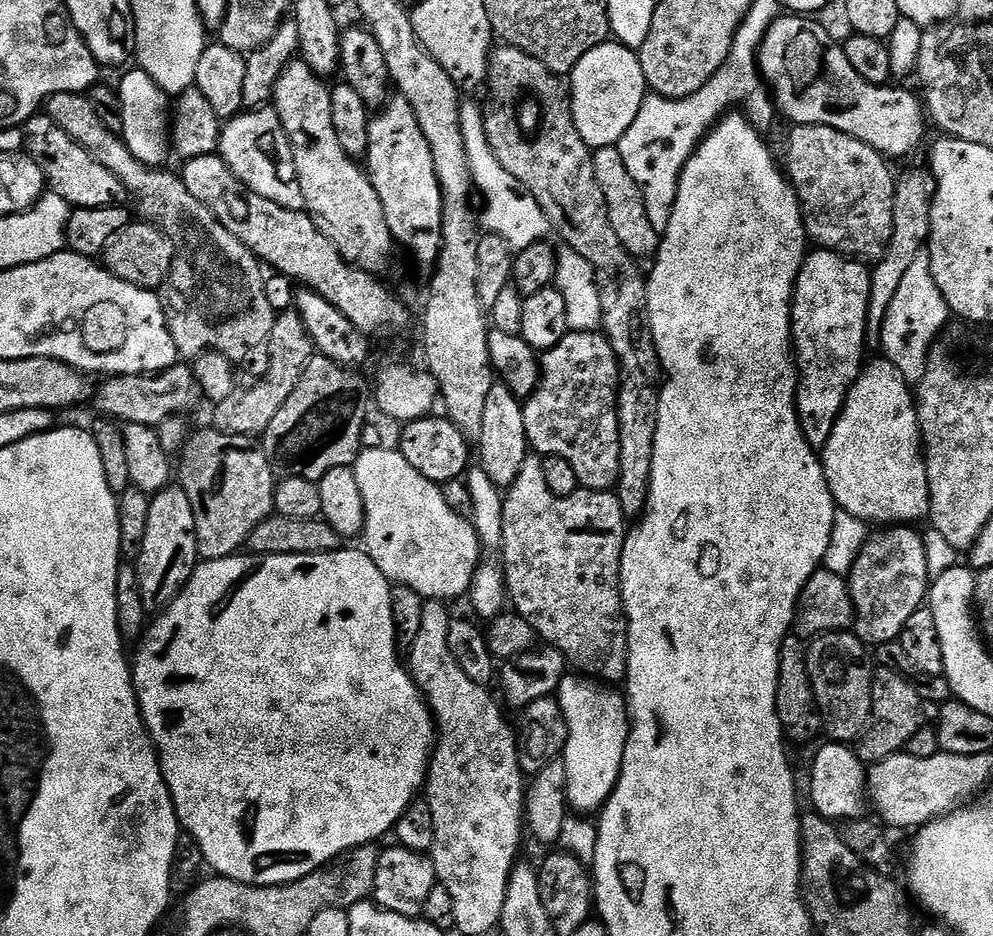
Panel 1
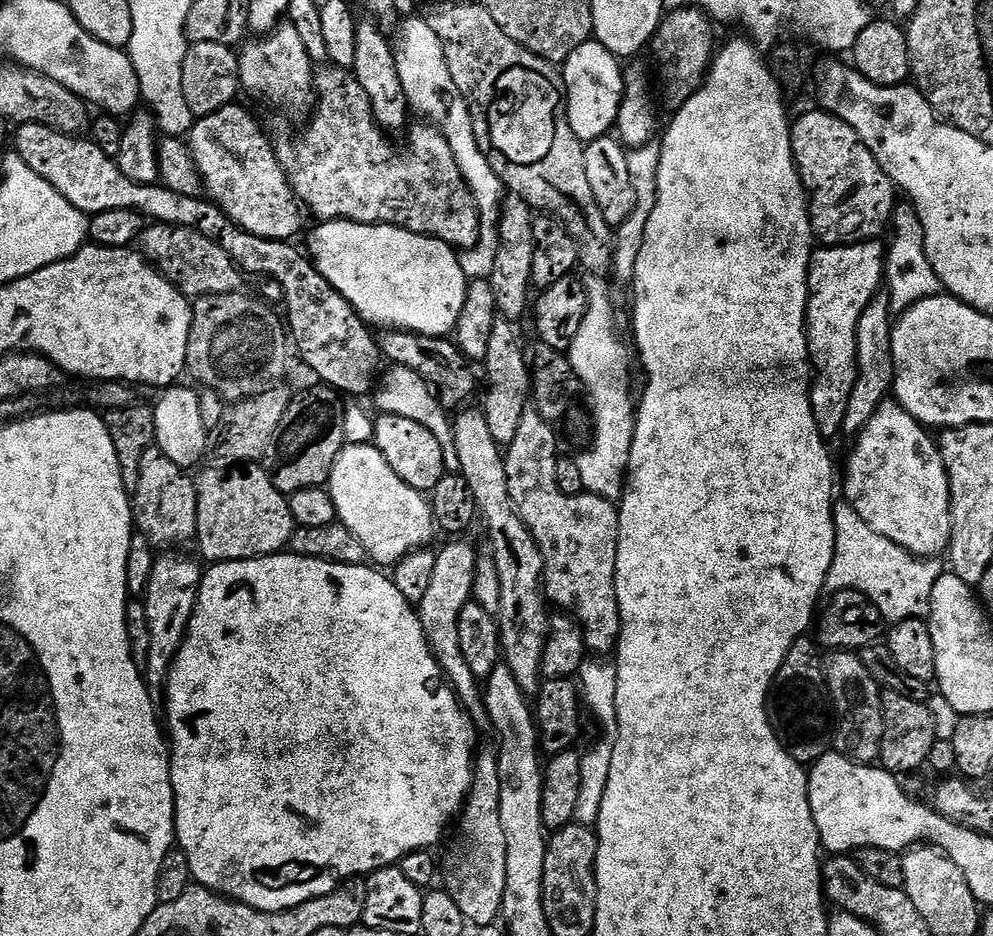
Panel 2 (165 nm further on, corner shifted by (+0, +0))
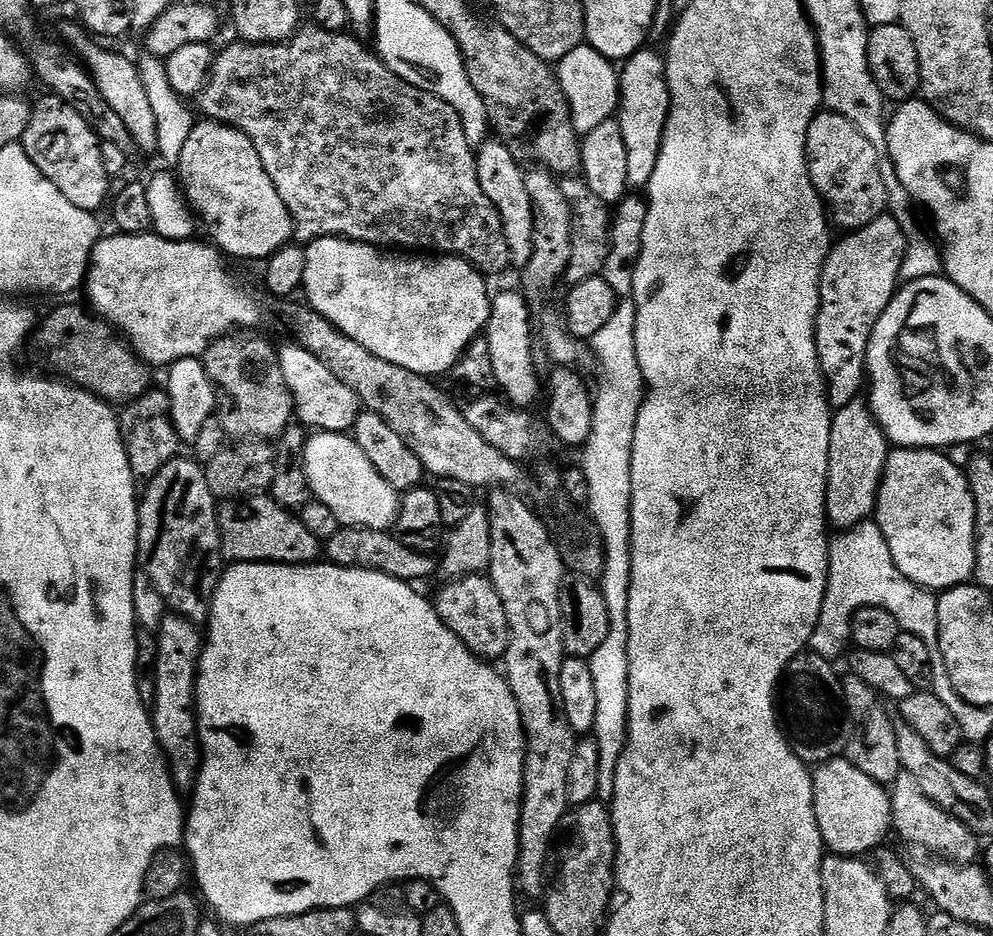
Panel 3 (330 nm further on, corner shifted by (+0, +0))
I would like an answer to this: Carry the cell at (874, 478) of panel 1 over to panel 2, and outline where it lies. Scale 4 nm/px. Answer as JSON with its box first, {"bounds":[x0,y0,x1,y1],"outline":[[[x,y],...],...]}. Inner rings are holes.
{"bounds":[842,399,952,558],"outline":[[[895,399],[883,400],[878,410],[874,410],[874,418],[870,418],[855,437],[853,444],[856,445],[848,456],[844,476],[842,472],[842,492],[844,488],[843,499],[855,510],[858,518],[870,526],[870,530],[882,534],[882,538],[890,538],[890,542],[902,546],[914,556],[936,558],[947,553],[948,543],[952,541],[952,499],[937,441],[928,435],[929,429],[919,424]]]}

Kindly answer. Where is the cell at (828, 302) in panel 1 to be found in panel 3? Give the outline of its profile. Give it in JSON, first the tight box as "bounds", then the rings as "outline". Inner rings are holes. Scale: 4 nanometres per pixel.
{"bounds":[816,214,908,410],"outline":[[[890,214],[845,236],[845,240],[833,243],[824,260],[820,309],[816,315],[816,349],[828,390],[828,405],[834,410],[854,402],[861,395],[860,387],[865,387],[872,331],[898,291],[902,258],[908,245],[902,226]]]}

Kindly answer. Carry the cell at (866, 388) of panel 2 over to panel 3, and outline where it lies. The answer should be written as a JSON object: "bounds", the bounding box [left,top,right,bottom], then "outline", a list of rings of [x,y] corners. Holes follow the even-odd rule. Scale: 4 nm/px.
{"bounds":[826,398,890,530],"outline":[[[857,398],[835,409],[830,426],[830,458],[826,486],[826,514],[833,529],[847,530],[865,523],[876,511],[876,495],[884,477],[890,441],[876,421],[869,401]]]}

